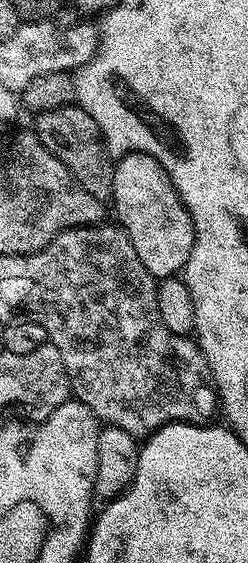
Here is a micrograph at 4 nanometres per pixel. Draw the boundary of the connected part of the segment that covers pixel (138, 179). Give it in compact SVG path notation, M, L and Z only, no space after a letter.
M121 154L112 167L110 206L116 209L115 221L126 232L142 268L159 280L179 275L194 244L194 224L182 204L170 176L149 154Z

